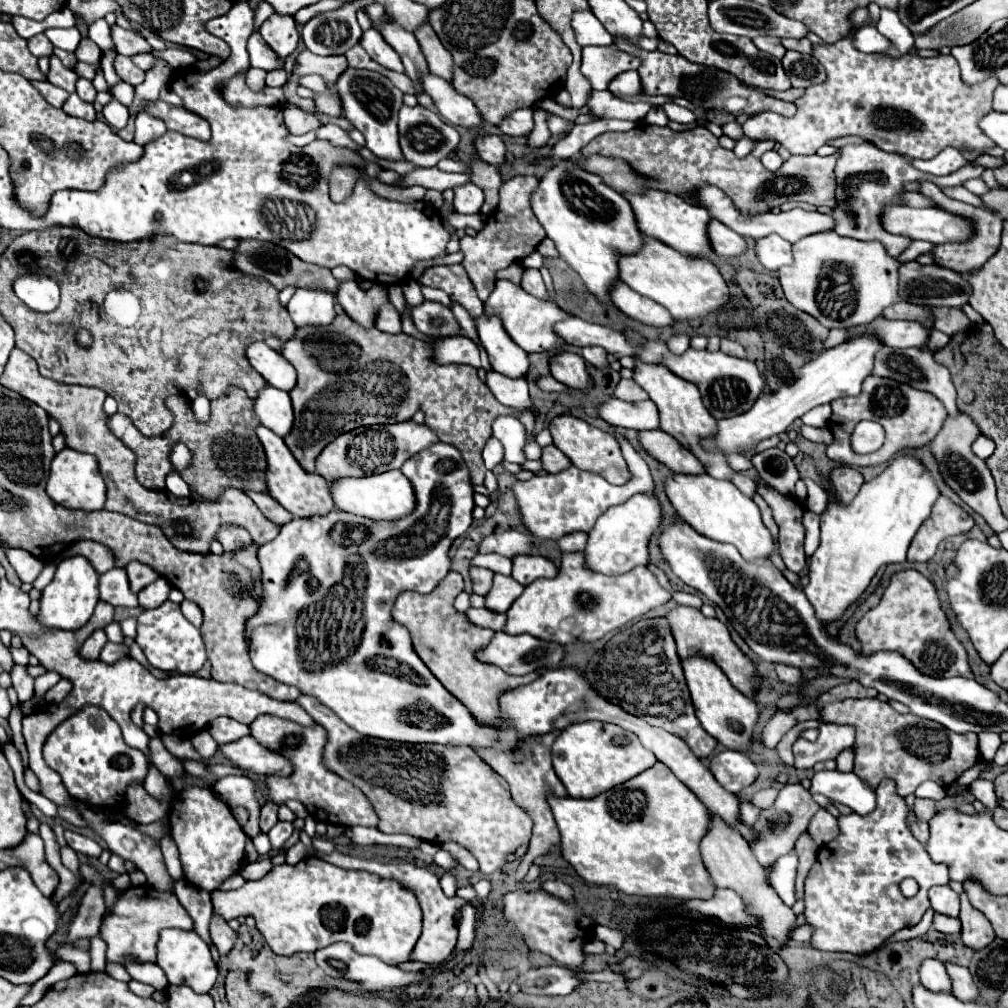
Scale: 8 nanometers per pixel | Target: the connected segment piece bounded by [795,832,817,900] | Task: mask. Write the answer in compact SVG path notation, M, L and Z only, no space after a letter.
M805 832L799 836L795 844L795 852L799 856L799 866L797 866L797 880L795 880L795 898L803 900L803 882L815 864L817 858L817 844L811 840L811 836Z

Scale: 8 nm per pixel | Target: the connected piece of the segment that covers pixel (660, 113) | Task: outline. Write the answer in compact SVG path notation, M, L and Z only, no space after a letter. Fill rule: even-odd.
M653 106L645 117L646 124L667 126L669 119L665 114L662 106Z

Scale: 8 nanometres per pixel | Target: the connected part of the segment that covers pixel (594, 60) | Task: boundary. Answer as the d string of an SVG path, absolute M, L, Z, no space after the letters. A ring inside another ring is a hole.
M615 44L583 48L581 74L589 80L593 90L605 90L611 78L615 78L625 70L637 70L637 68L639 58L619 50Z

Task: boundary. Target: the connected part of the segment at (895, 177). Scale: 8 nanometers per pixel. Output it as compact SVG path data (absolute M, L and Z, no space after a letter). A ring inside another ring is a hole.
M863 142L863 144L847 144L843 148L839 148L839 158L837 158L837 166L835 166L835 176L837 176L837 188L839 188L839 206L835 208L833 216L837 220L835 232L845 236L845 238L853 238L853 240L877 240L885 246L885 252L893 258L897 258L909 244L909 238L903 236L895 236L895 234L885 234L883 226L879 226L879 210L883 210L885 206L897 206L899 204L899 194L903 192L903 184L905 182L913 182L919 178L927 178L933 180L939 186L961 186L965 180L977 178L981 176L985 168L979 164L967 164L961 170L945 176L945 178L937 178L925 172L915 170L907 160L903 160L897 154L887 154L883 150L879 150L877 146Z

